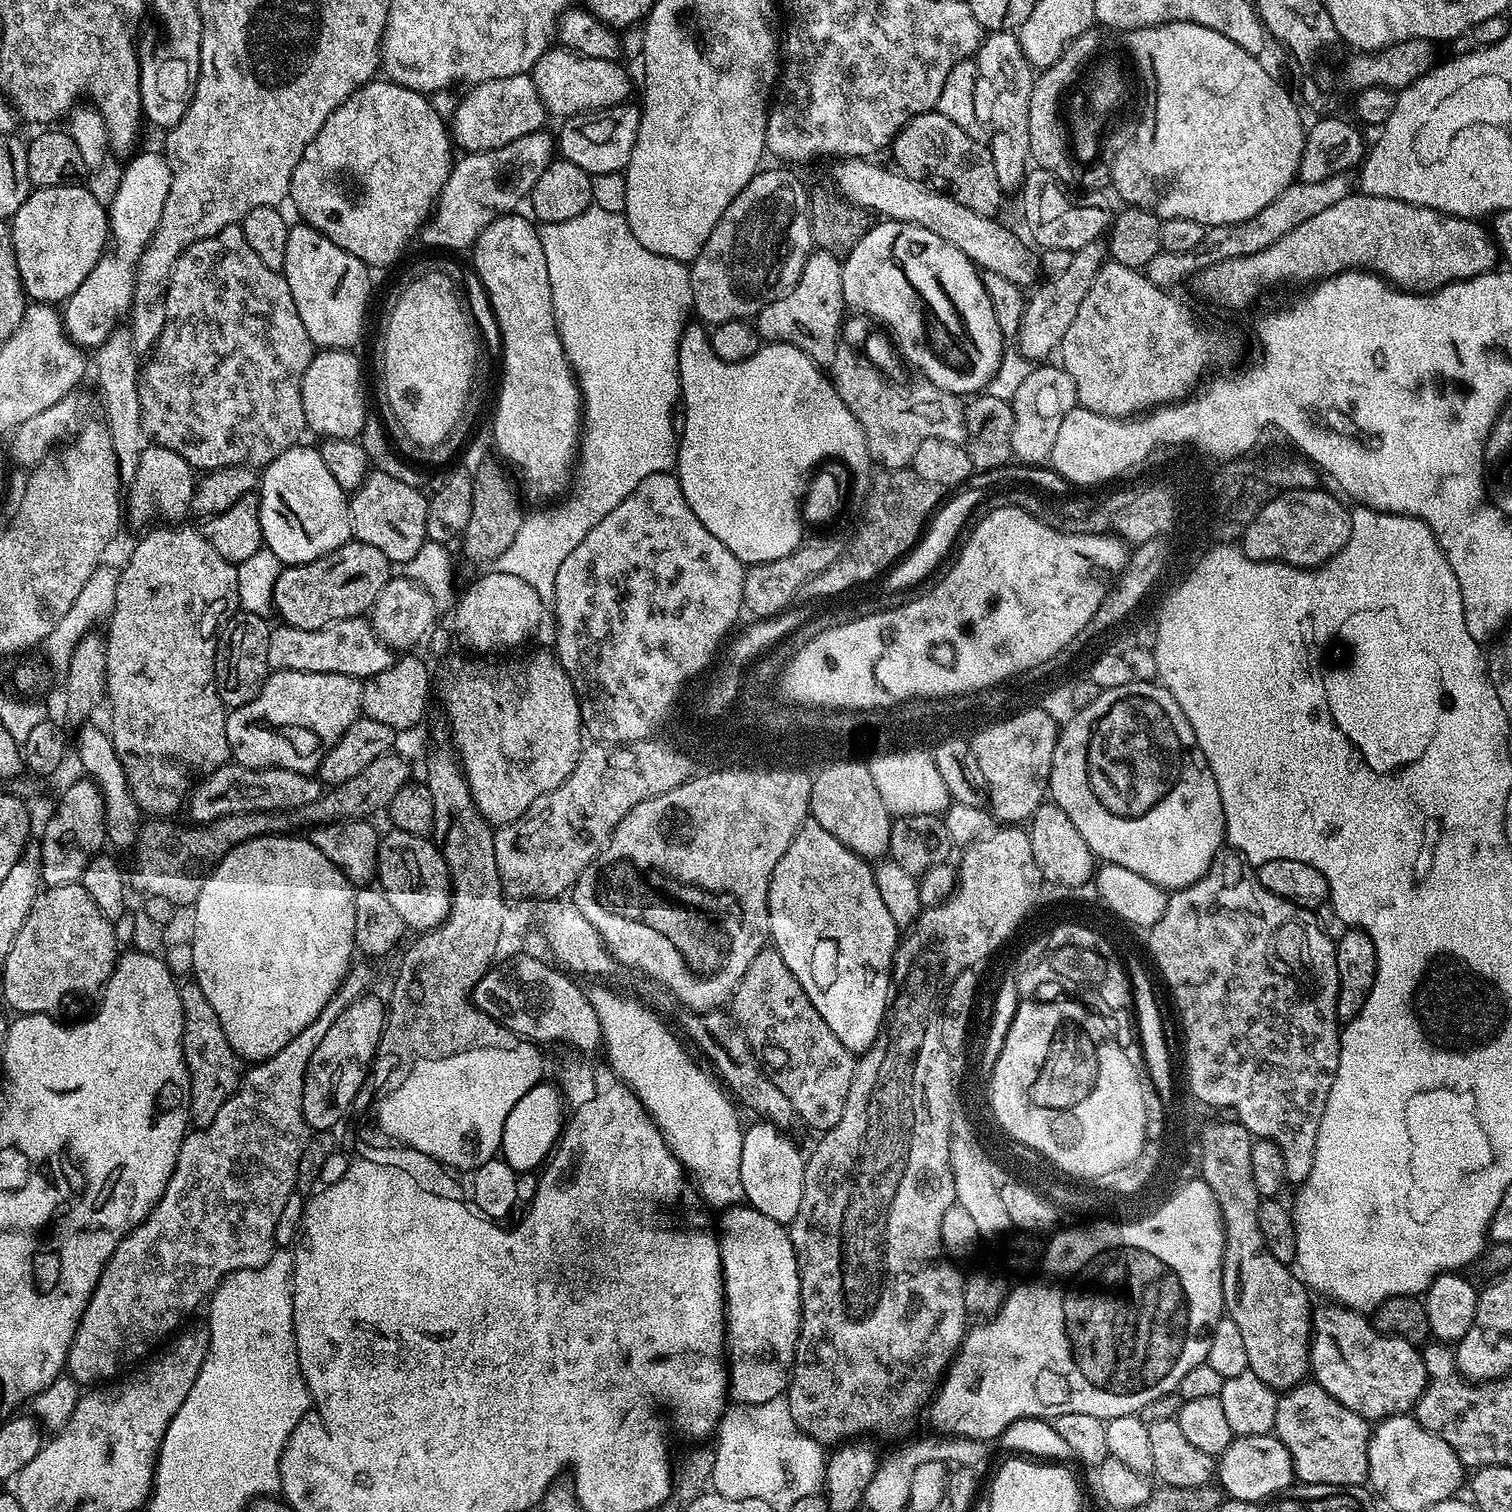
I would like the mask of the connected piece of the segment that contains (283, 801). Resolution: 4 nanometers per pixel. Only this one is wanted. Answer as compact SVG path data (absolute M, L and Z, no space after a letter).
M235 762L215 768L207 776L197 779L191 792L186 797L186 812L192 815L192 824L203 826L212 824L223 816L237 816L240 812L290 812L319 800L322 795L322 784L315 775L307 772L295 772L285 768L247 768Z

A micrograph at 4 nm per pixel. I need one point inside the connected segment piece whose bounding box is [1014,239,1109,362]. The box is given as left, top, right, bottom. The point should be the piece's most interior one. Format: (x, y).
(1047, 314)

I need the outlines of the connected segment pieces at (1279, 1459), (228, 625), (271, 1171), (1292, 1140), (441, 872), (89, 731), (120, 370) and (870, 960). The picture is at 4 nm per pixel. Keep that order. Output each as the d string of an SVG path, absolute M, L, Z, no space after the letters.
M1275 1434L1235 1437L1218 1458L1215 1479L1233 1500L1267 1501L1293 1487L1294 1473L1290 1452Z
M237 610L225 619L216 641L216 693L225 709L246 706L267 682L270 669L270 634L272 628L265 617Z
M360 962L353 963L348 977L340 983L334 998L326 1002L322 1014L318 1014L298 1038L282 1046L278 1054L249 1067L252 1069L243 1073L240 1089L222 1110L218 1110L218 1118L214 1118L210 1126L196 1128L185 1136L176 1169L159 1204L136 1229L122 1238L122 1242L118 1242L114 1254L110 1254L104 1263L90 1302L76 1327L66 1368L77 1385L96 1386L99 1380L108 1382L119 1377L127 1364L142 1359L163 1336L171 1337L181 1327L179 1324L184 1316L190 1315L200 1303L203 1305L224 1277L231 1272L261 1268L271 1258L278 1218L286 1206L286 1198L297 1191L298 1162L302 1162L302 1150L306 1150L310 1135L302 1114L306 1066L338 1014L365 995L371 984L371 970Z
M1221 850L1217 852L1215 858L1212 860L1212 865L1208 868L1208 873L1198 882L1194 882L1188 888L1177 888L1168 896L1166 902L1166 910L1162 910L1162 918L1158 918L1158 922L1154 922L1151 928L1147 929L1146 936L1148 936L1148 952L1152 955L1152 960L1156 963L1156 968L1160 971L1160 976L1164 979L1164 984L1168 989L1166 990L1168 996L1174 996L1176 1001L1179 1001L1180 1008L1184 1013L1184 1024L1187 1025L1188 1042L1184 1045L1185 1054L1182 1057L1182 1064L1188 1067L1188 1074L1186 1080L1190 1086L1194 1086L1196 1093L1203 1097L1206 1101L1213 1101L1214 1104L1228 1104L1229 1107L1235 1109L1235 1113L1239 1115L1242 1120L1242 1126L1246 1131L1257 1140L1269 1140L1274 1142L1274 1145L1282 1154L1282 1159L1285 1163L1285 1178L1289 1185L1299 1186L1303 1184L1304 1180L1310 1174L1310 1170L1314 1166L1314 1150L1318 1142L1318 1126L1322 1126L1322 1114L1326 1110L1326 1098L1330 1098L1330 1086L1334 1082L1334 1074L1338 1070L1338 1058L1340 1057L1340 1034L1342 1031L1341 1021L1336 1018L1336 1003L1338 1002L1338 962L1336 961L1336 940L1328 936L1320 929L1316 921L1315 911L1307 908L1299 908L1294 902L1290 902L1286 898L1278 898L1278 894L1270 894L1270 890L1266 890L1266 886L1262 886L1262 882L1258 882L1255 871L1250 867L1247 860L1235 850Z
M397 830L379 837L375 879L390 906L402 918L405 929L419 934L436 928L450 914L452 883L439 847L431 839Z
M89 722L79 729L74 736L74 756L80 759L87 775L98 786L104 803L104 834L109 845L116 848L131 849L136 843L136 836L140 832L142 813L132 796L130 786L126 782L126 770L122 770L122 762L112 745L112 737L107 731L95 728L95 723Z
M127 326L115 328L110 334L110 338L106 342L100 344L95 349L96 364L94 360L94 372L96 368L96 384L100 387L100 400L104 403L103 423L108 426L110 434L110 442L114 446L114 458L121 481L130 482L138 474L138 462L142 458L142 450L146 446L146 437L142 430L142 420L140 418L140 399L138 398L138 390L140 389L140 373L141 367L138 363L136 351L132 348L132 339L130 338L130 330Z
M809 819L796 831L786 854L778 858L778 866L774 866L774 874L770 878L770 890L768 891L768 934L771 947L775 948L778 954L782 954L782 962L790 966L790 974L798 978L802 990L806 990L806 998L814 1002L814 1010L822 1014L822 1019L826 1021L826 1026L834 1030L834 1035L846 1050L853 1054L863 1054L865 1050L878 1038L878 1030L884 1021L884 1012L888 1008L888 997L890 995L890 985L892 982L892 960L896 957L896 945L898 943L898 929L894 918L890 918L890 910L886 910L886 902L882 902L882 894L878 894L878 886L874 882L872 873L873 865L864 860L858 854L851 852L830 830L822 830L818 822Z

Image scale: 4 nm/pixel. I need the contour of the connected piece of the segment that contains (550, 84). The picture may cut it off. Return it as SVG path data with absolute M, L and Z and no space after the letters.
M553 46L538 58L532 67L531 78L545 109L559 118L577 116L580 112L597 112L599 108L612 108L623 104L632 92L628 72L615 60L580 56L561 46Z

